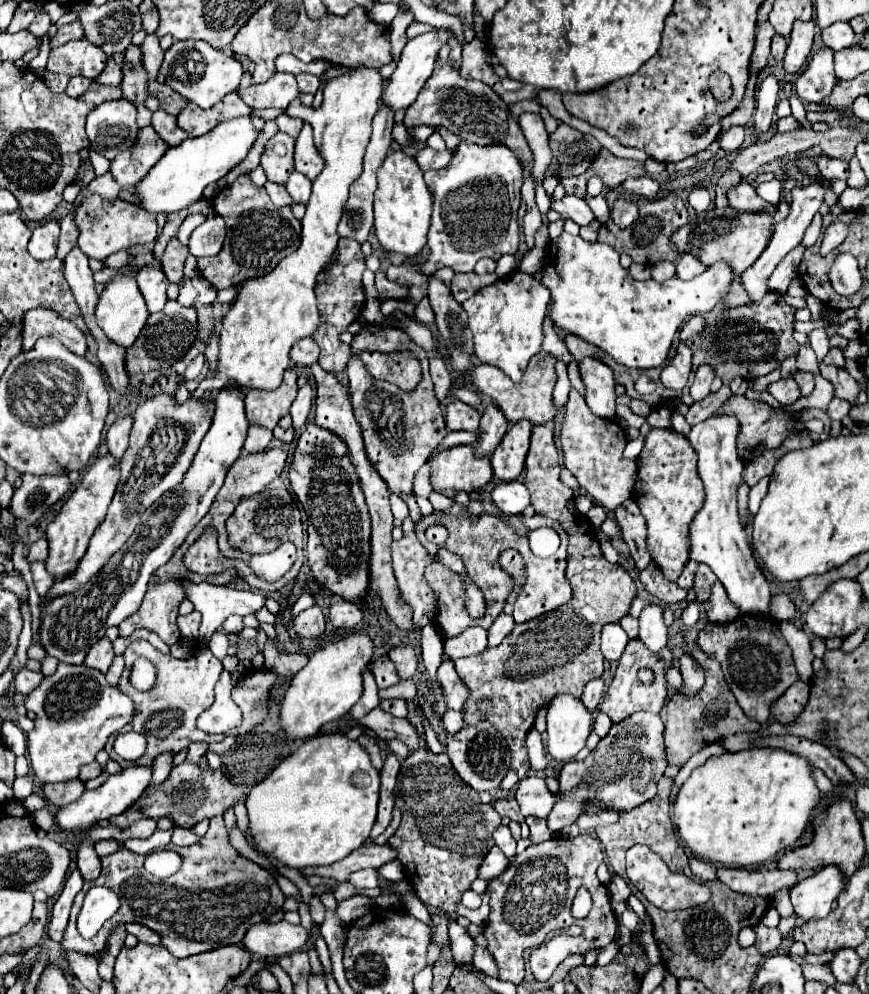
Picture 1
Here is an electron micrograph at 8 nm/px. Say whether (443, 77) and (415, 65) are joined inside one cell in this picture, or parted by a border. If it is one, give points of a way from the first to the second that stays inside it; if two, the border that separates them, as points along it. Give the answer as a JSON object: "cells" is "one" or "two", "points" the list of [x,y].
{"cells":"two","points":[[406,110],[411,103],[415,102],[419,91],[427,82],[427,79],[432,77],[436,65]]}

